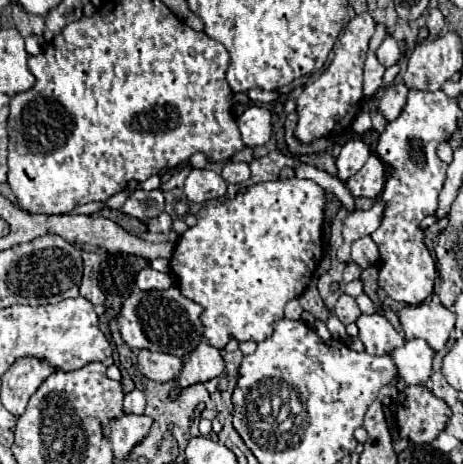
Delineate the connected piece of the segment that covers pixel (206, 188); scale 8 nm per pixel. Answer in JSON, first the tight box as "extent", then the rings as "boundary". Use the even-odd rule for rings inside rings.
{"extent":[183,170,227,202],"boundary":[[[191,170],[185,178],[183,194],[189,202],[209,202],[225,196],[227,182],[213,170]]]}

